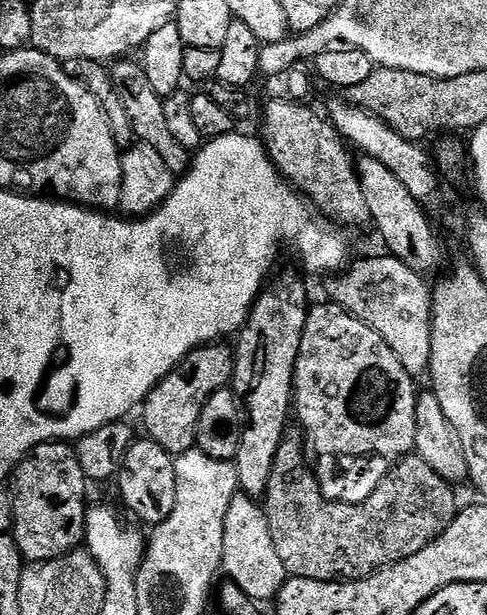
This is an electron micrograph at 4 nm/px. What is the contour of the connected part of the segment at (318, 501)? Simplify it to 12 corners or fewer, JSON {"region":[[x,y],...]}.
{"region":[[302,437],[263,500],[289,576],[359,580],[419,554],[457,517],[416,454],[371,498],[321,493]]}

